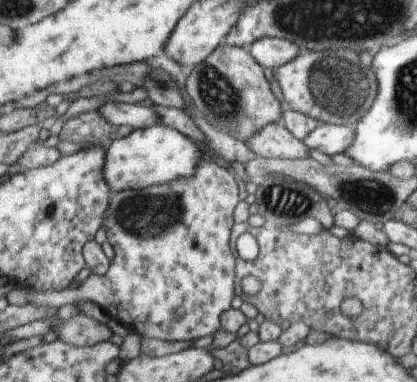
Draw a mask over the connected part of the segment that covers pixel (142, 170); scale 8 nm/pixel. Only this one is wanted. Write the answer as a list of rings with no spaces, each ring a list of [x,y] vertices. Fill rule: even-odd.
[[[155,123],[147,128],[134,128],[129,135],[112,141],[105,152],[102,174],[111,191],[141,190],[173,179],[193,177],[200,162],[201,151],[193,141],[175,128]]]

